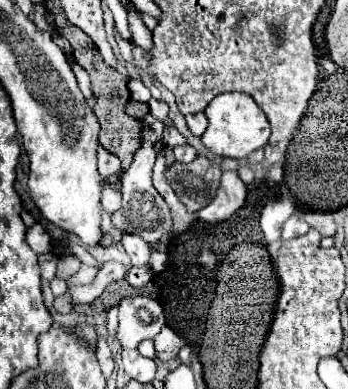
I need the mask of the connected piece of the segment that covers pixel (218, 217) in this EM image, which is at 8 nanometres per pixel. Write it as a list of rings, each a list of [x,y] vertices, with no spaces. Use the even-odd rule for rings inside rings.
[[[224,171],[216,197],[208,207],[200,209],[196,217],[216,225],[230,219],[244,205],[244,201],[246,201],[246,185],[242,183],[236,171]]]

